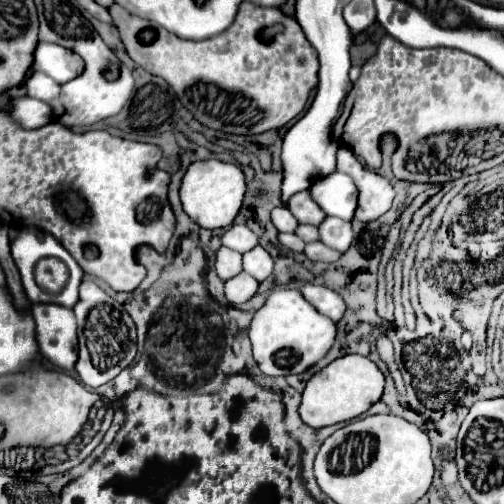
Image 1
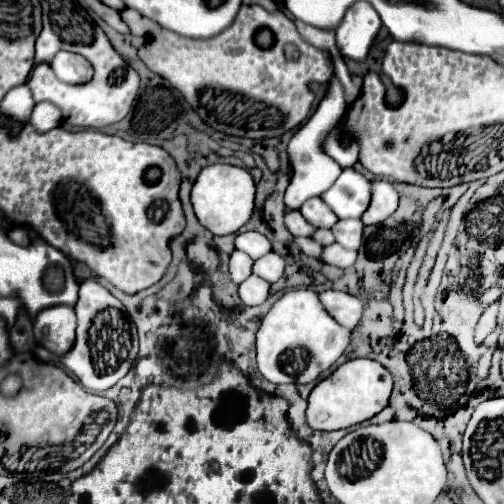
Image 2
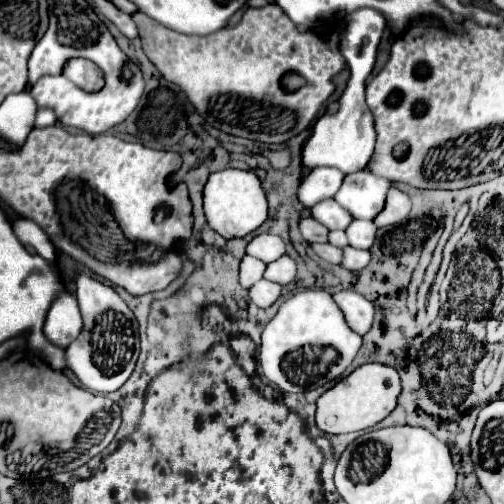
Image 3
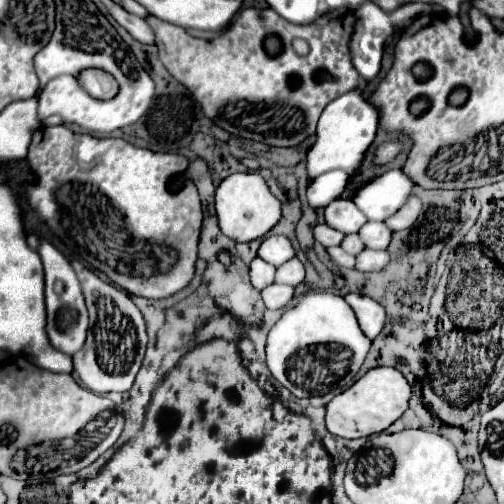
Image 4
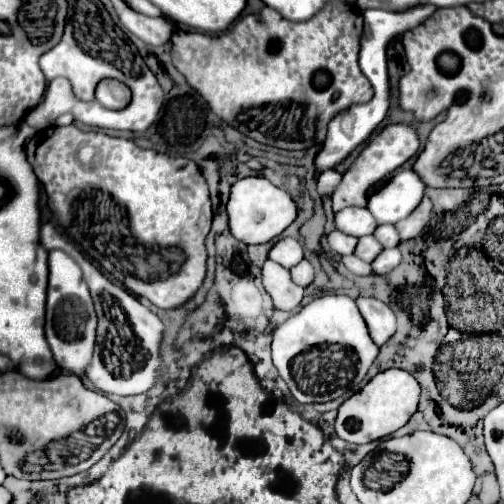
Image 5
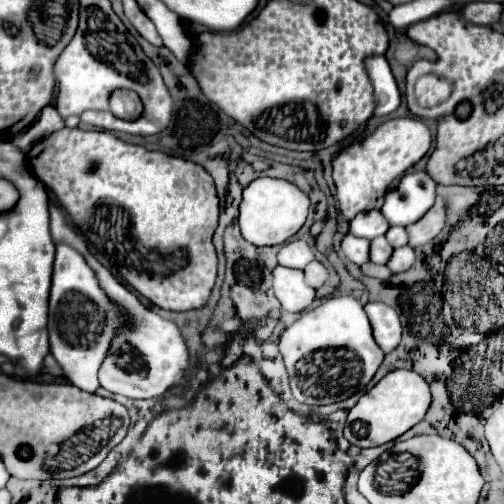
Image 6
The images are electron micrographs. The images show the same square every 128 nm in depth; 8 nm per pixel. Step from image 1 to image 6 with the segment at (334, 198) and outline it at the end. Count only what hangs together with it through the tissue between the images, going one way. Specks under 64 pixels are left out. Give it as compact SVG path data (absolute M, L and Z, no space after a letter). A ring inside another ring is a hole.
M406 172L398 188L386 194L386 202L380 212L392 226L408 226L420 220L432 208L434 200L436 200L436 182L430 178L430 174L428 172Z

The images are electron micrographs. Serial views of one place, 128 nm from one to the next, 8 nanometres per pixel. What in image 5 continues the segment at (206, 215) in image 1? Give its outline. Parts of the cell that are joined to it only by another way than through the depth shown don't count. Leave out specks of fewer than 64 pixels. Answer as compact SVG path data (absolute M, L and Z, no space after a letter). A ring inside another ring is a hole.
M248 176L248 178L238 180L232 186L230 202L228 202L226 210L228 210L228 218L230 218L232 236L244 244L270 242L272 238L280 236L296 220L296 214L298 214L294 198L286 190L274 186L264 176Z

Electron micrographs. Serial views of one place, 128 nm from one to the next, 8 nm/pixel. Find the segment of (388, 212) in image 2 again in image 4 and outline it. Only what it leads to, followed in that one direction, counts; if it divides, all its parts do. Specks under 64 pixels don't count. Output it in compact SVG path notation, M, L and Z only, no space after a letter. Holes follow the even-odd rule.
M410 196L408 204L406 204L404 208L400 208L392 218L388 218L388 220L386 220L388 228L390 228L390 230L406 230L406 228L412 228L412 226L414 226L414 222L418 220L420 208L422 208L420 198Z

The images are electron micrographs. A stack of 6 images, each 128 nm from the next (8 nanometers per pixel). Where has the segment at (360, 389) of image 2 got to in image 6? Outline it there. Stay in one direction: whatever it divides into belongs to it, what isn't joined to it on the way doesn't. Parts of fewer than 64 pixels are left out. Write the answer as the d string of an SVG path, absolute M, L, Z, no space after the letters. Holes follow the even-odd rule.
M394 370L386 374L372 390L368 390L354 408L350 408L344 436L350 444L358 448L372 448L382 446L400 438L412 426L424 420L428 408L432 404L432 394L428 382L410 370Z

